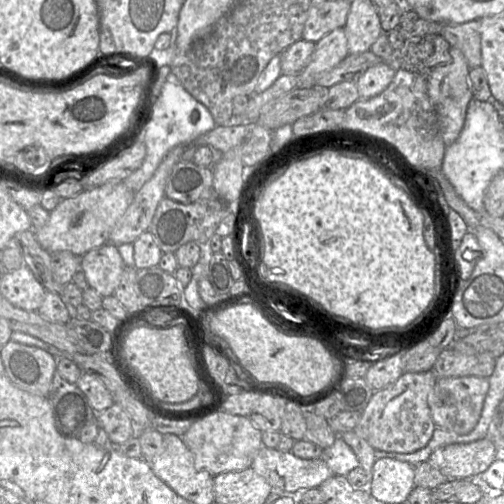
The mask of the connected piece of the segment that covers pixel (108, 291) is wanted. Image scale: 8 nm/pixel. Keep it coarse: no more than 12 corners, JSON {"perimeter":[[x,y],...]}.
{"perimeter":[[108,242],[80,257],[89,286],[114,295],[125,269]]}

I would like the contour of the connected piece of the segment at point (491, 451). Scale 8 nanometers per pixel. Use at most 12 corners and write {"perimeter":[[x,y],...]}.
{"perimeter":[[485,437],[441,446],[428,461],[447,479],[486,471],[496,448]]}

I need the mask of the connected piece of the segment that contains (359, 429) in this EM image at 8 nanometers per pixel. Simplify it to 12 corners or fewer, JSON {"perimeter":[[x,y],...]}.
{"perimeter":[[432,370],[374,391],[354,431],[375,450],[412,453],[436,428]]}

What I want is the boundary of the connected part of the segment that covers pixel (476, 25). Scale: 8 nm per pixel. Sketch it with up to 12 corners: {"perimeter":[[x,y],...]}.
{"perimeter":[[480,21],[445,24],[439,34],[471,69],[481,67]]}

